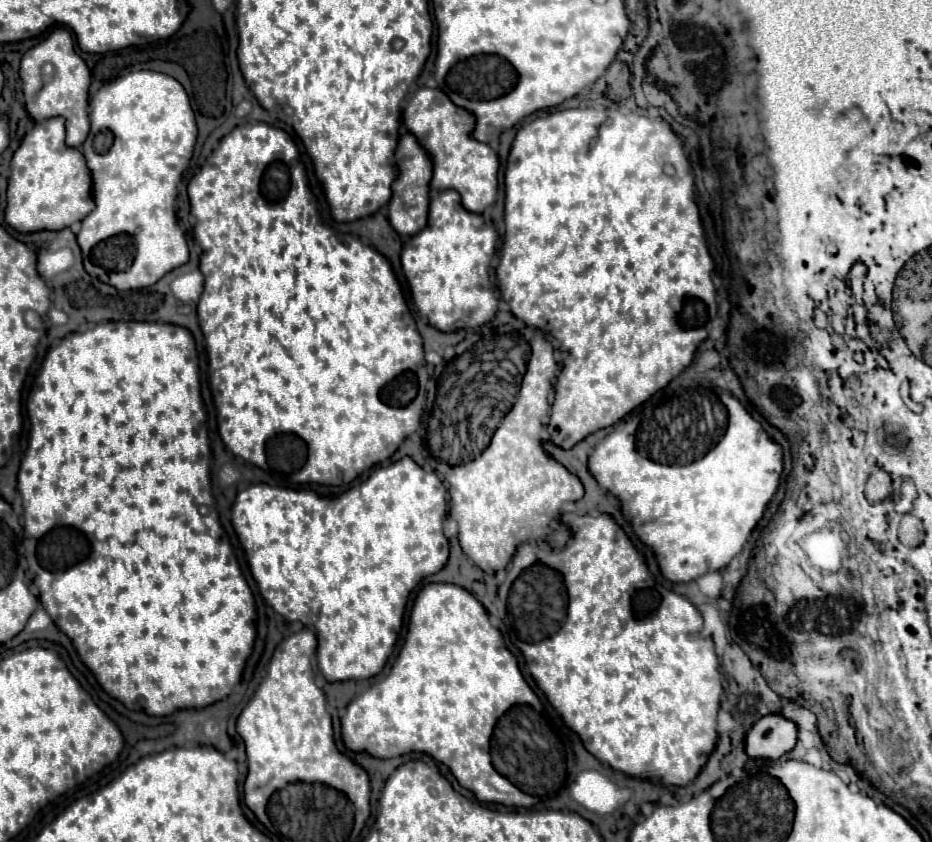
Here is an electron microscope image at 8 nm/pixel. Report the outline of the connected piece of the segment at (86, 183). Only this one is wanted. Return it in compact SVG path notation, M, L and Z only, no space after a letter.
M64 117L40 121L38 127L26 133L10 167L6 223L14 229L24 233L40 229L58 231L82 221L94 209L92 173L86 167L82 151L64 143Z

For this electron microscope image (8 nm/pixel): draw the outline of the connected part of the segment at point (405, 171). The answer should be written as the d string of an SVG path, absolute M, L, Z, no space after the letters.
M404 133L398 141L396 163L398 163L398 177L392 183L392 199L390 199L390 207L388 207L388 219L390 219L390 225L400 235L416 235L428 223L432 159L412 133Z

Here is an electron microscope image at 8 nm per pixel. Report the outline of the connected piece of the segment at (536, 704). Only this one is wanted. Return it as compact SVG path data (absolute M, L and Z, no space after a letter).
M430 583L414 601L408 635L390 675L378 674L357 682L357 693L342 717L342 735L348 749L366 751L378 759L390 759L410 751L424 751L448 765L458 783L470 789L480 801L530 808L540 798L528 795L512 785L494 769L490 759L490 737L494 725L500 715L518 703L526 703L535 709L542 709L543 705L526 683L518 667L518 659L506 647L502 633L490 625L484 605L460 585Z

